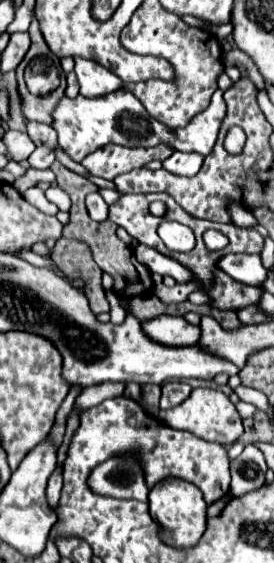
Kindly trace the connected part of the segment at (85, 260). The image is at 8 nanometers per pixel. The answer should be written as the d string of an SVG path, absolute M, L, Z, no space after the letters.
M60 238L56 242L56 248L52 250L52 260L60 266L60 270L72 278L74 272L84 280L84 294L90 300L90 308L94 314L108 312L110 304L106 300L106 294L100 286L100 276L98 276L98 264L92 258L92 252L86 242L78 240L68 240Z

